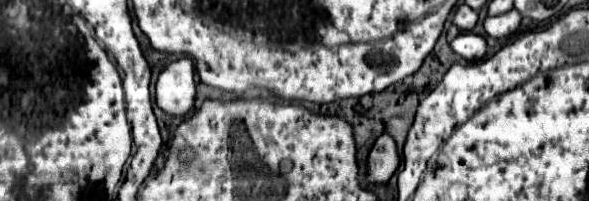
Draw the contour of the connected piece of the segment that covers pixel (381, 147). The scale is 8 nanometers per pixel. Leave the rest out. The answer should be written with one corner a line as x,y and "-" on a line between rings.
388,133
380,135
368,157
368,173
366,173
368,181
386,183
394,175
398,165
400,165
400,155
396,141

